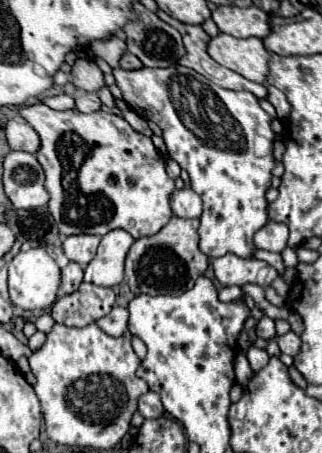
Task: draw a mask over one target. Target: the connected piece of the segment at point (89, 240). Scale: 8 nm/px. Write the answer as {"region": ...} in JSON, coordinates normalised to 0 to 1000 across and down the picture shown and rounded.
{"region":[[[217,519],[199,528],[199,558],[217,576],[273,585],[304,550],[304,536],[311,536],[304,519]]]}

